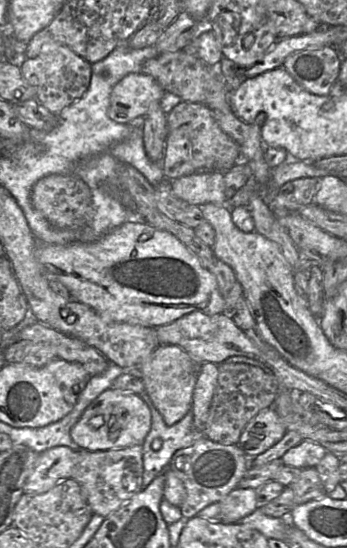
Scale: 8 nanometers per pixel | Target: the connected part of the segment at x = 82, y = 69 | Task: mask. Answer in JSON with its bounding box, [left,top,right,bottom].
[20,45,91,114]

